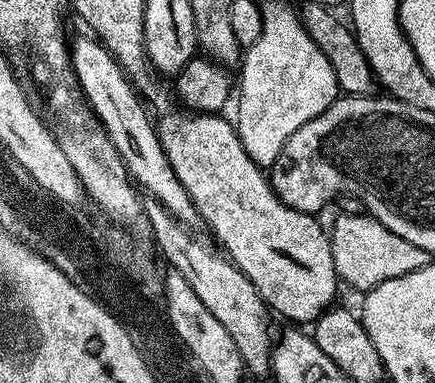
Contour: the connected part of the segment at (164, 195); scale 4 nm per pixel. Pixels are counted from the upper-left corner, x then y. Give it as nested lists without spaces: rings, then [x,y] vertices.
[[[93,36],[78,38],[75,42],[73,39],[69,43],[68,53],[75,80],[82,90],[85,103],[100,123],[101,129],[105,130],[110,143],[115,146],[129,177],[142,190],[146,189],[150,193],[149,197],[161,204],[173,218],[179,218],[187,224],[197,223],[198,210],[192,204],[186,189],[180,184],[180,180],[176,180],[172,164],[168,164],[168,156],[158,139],[155,119],[126,71],[122,69],[122,65]]]

